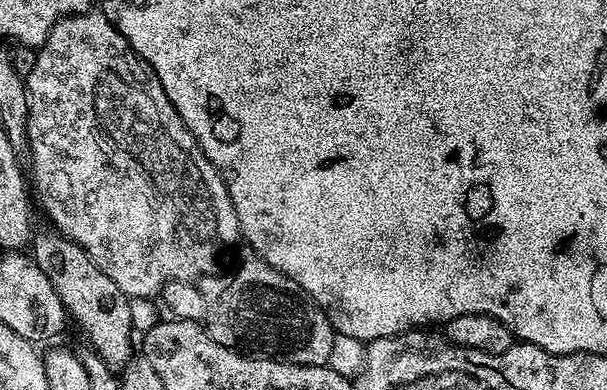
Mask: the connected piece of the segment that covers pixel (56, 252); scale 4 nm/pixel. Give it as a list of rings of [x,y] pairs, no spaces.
[[[47,229],[41,234],[39,231],[30,243],[33,260],[54,285],[54,290],[58,292],[69,317],[74,318],[88,338],[89,347],[98,352],[113,370],[123,369],[134,356],[131,299],[90,260],[88,253],[81,246],[71,242],[59,230]]]

